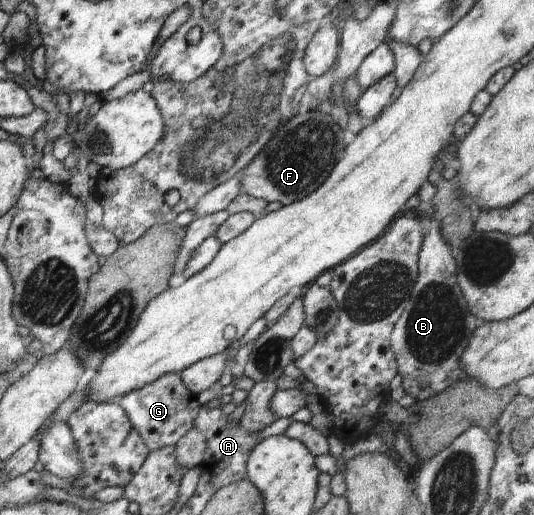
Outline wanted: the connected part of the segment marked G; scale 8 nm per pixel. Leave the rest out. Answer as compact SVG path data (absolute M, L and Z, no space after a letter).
M179 372L159 376L156 382L150 382L138 390L132 390L126 396L112 398L112 403L118 404L126 412L134 430L140 434L149 452L160 450L164 446L175 446L194 426L201 406L197 396L192 394L180 380Z

